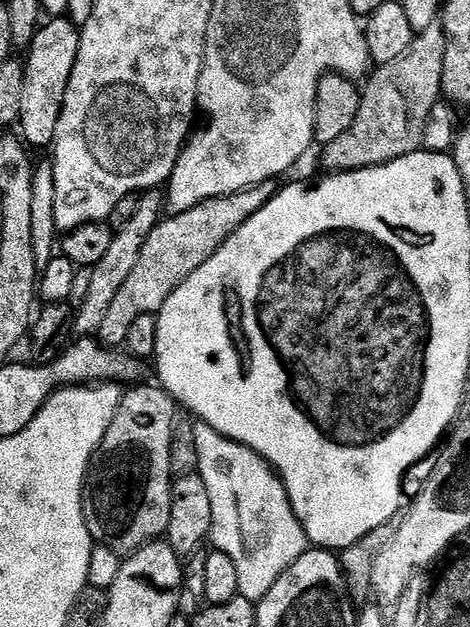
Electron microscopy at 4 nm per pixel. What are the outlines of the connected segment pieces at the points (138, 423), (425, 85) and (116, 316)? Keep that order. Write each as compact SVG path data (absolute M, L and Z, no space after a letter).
M144 386L133 387L121 395L118 414L114 414L110 430L106 430L102 442L93 452L84 482L84 521L88 533L96 544L110 546L110 550L114 550L122 558L137 552L153 540L161 539L170 526L170 498L174 479L170 450L178 405L163 386L140 387Z
M437 22L416 33L410 47L394 62L379 65L367 77L360 93L358 118L346 134L323 145L325 169L329 173L357 172L421 151L426 118L442 100L442 62L446 62L446 34L443 23Z
M267 180L234 194L226 194L218 198L210 198L194 210L186 210L177 216L168 216L161 219L160 225L146 238L146 246L142 246L142 254L138 254L138 262L134 265L134 271L130 278L122 285L114 297L114 303L110 306L106 318L98 322L98 339L101 344L110 348L119 349L128 340L132 327L143 316L159 313L160 308L210 258L214 258L216 251L229 240L270 198L274 198L278 191L276 180Z

